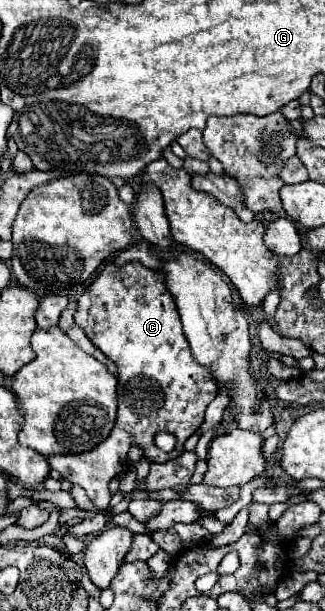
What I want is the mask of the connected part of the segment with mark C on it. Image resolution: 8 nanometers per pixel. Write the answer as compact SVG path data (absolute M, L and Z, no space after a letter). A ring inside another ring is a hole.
M134 261L122 267L108 263L78 299L74 319L88 339L118 365L118 419L110 437L92 451L82 455L50 455L48 463L72 485L80 485L96 509L106 511L110 505L108 483L126 471L130 445L140 445L146 459L156 463L178 457L184 451L184 441L200 429L204 411L218 389L210 371L190 355L178 307L164 285L164 275L142 263ZM158 431L176 435L178 443L172 453L164 453L154 445Z

